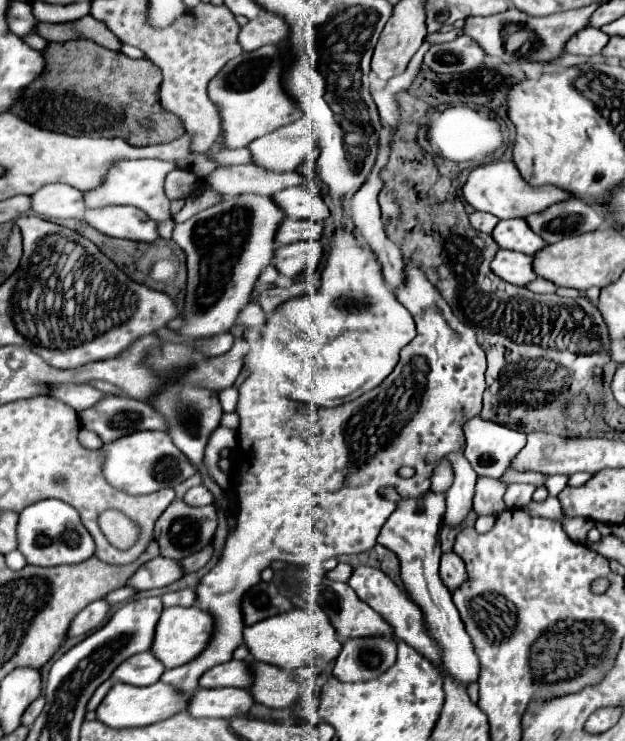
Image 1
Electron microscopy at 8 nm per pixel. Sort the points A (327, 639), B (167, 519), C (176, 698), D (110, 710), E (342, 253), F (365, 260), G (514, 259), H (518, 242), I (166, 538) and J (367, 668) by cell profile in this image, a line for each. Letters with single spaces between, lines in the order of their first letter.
A
B I
C D
E F
G
H
J

